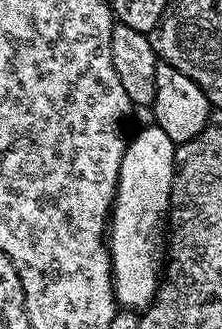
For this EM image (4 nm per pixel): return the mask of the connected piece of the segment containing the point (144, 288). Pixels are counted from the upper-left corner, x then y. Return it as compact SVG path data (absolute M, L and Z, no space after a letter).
M158 126L140 127L136 136L130 137L127 153L123 156L121 162L121 170L119 171L119 183L115 190L115 203L112 204L109 213L109 251L111 253L111 279L115 286L115 299L124 309L142 310L151 305L151 301L155 299L155 291L159 289L161 279L161 240L159 244L159 227L164 227L165 221L169 216L171 206L171 187L173 186L173 178L175 177L175 149L176 145L169 138L169 134L165 134L165 130L161 130Z

